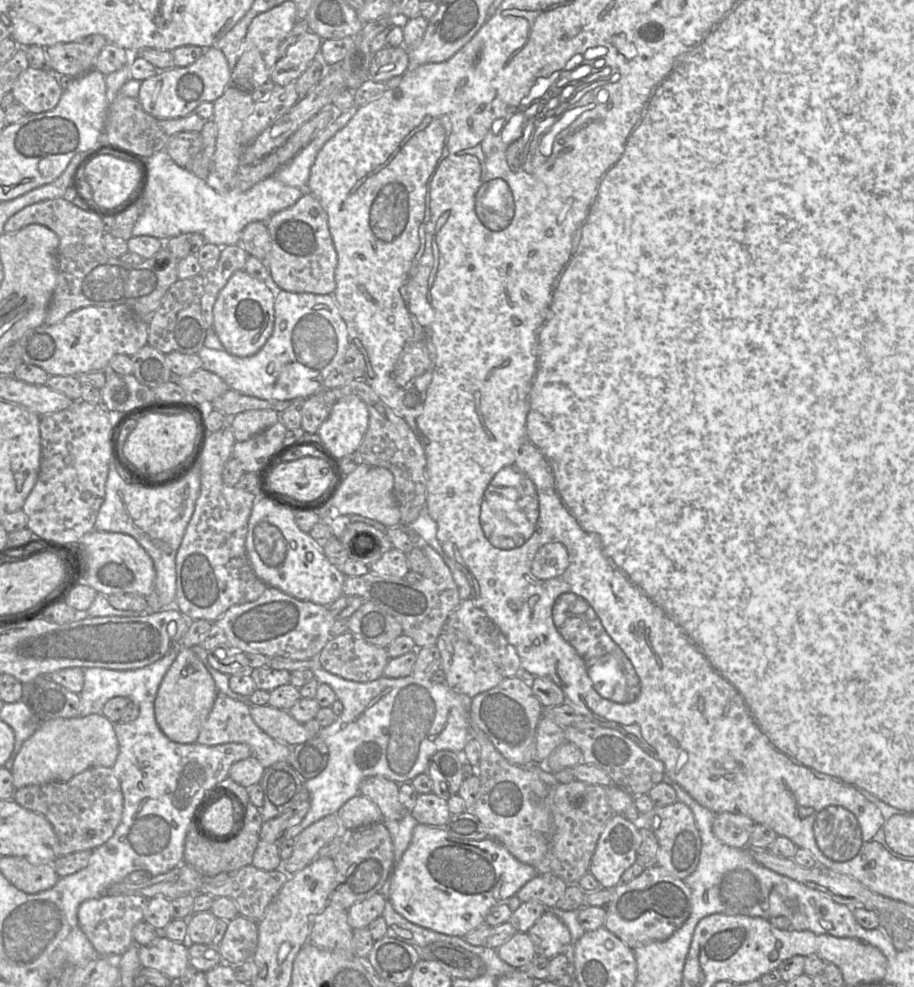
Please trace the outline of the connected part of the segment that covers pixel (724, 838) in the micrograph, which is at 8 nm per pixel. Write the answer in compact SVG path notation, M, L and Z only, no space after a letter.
M723 812L715 815L713 833L723 843L735 848L750 847L755 822L746 815Z

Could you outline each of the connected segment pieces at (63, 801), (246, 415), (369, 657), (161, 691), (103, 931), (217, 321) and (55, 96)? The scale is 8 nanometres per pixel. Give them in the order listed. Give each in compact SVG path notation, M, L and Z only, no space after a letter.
M93 767L64 782L25 786L15 790L13 799L49 820L59 840L59 856L104 844L120 824L124 807L121 785L112 767Z
M249 410L230 418L230 426L236 441L246 441L280 421L275 410Z
M347 631L331 637L318 660L328 672L356 682L370 682L384 676L390 660L386 648L370 644Z
M181 645L176 659L161 681L155 698L155 718L159 728L173 742L196 742L217 693L215 681L205 665L190 647Z
M105 895L88 899L78 909L78 923L102 958L118 958L133 944L133 928L144 920L149 898L141 895Z
M245 270L236 271L219 292L213 307L213 329L225 350L238 357L256 354L267 342L274 326L275 294L267 283L250 276Z
M28 66L16 79L11 93L14 102L30 114L37 114L56 107L63 89L53 74Z

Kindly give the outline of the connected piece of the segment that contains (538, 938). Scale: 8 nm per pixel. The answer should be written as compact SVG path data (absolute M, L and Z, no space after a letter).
M550 909L536 921L527 932L533 941L536 955L547 959L564 953L571 943L567 925Z

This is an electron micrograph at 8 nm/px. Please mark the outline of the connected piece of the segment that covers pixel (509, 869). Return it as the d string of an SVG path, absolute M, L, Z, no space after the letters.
M418 823L412 834L412 839L403 853L399 862L395 863L394 856L394 878L390 886L390 901L393 908L402 915L405 919L413 924L422 926L433 931L463 937L468 932L485 922L485 917L493 906L501 903L508 905L508 899L517 894L517 892L531 879L537 876L535 868L529 864L518 861L501 843L492 839L485 838L483 840L473 839L457 839L453 838L445 829L445 826L430 826L427 824Z

